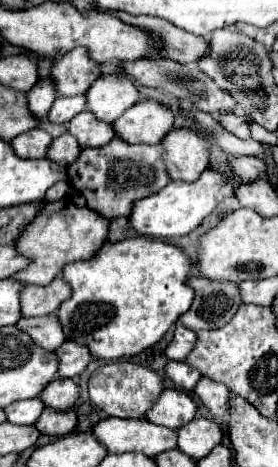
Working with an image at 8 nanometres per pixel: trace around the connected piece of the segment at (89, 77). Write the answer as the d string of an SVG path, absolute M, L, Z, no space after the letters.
M77 48L55 62L51 78L57 82L59 94L77 96L85 94L89 86L99 78L99 74L101 68L89 58L89 52L85 48Z

